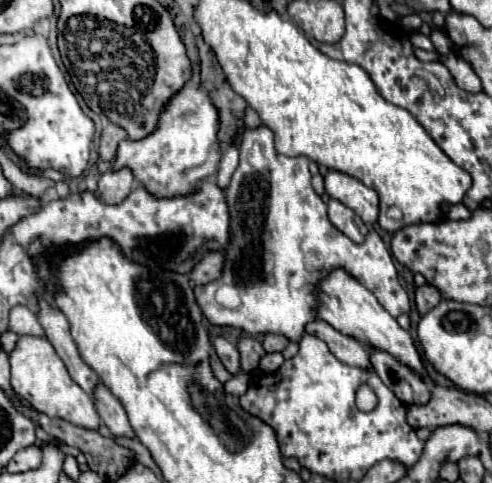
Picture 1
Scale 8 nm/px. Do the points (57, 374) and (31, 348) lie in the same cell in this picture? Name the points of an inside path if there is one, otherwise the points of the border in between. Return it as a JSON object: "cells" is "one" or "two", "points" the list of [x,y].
{"cells":"one","points":[[54,366]]}

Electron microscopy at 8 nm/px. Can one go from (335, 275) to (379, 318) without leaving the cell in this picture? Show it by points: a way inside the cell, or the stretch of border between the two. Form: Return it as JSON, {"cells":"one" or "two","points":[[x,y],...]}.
{"cells":"one","points":[[355,315]]}

